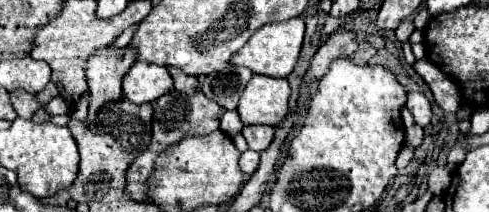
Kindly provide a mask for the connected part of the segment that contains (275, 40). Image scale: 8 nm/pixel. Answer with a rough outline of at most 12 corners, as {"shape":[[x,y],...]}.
{"shape":[[305,22],[267,24],[231,58],[255,74],[287,78]]}

